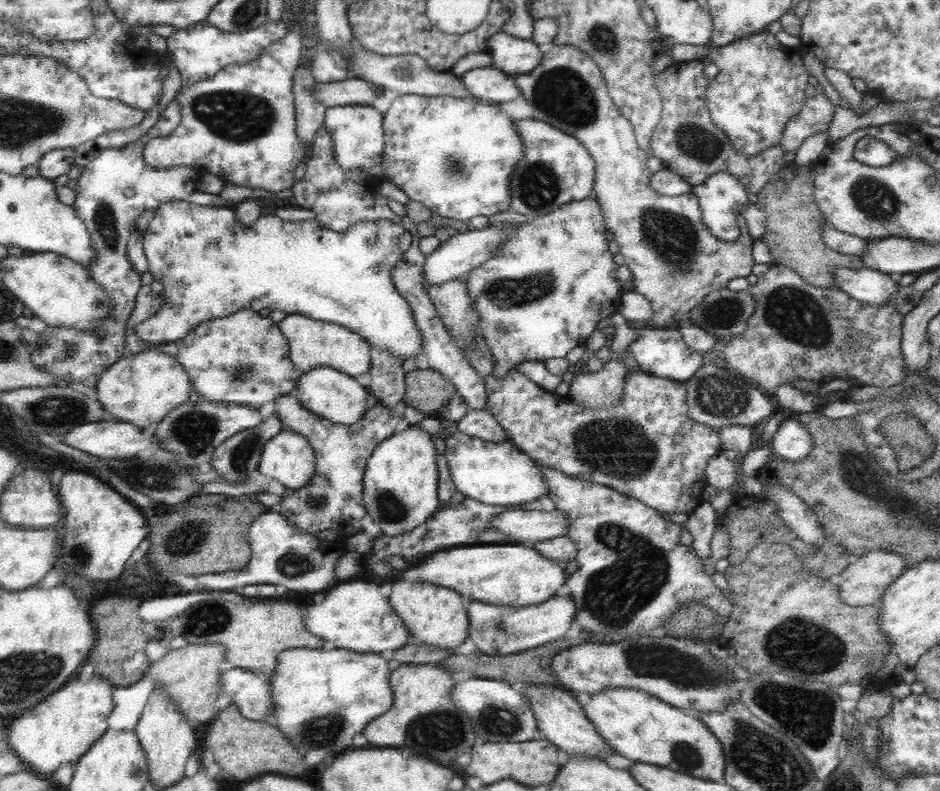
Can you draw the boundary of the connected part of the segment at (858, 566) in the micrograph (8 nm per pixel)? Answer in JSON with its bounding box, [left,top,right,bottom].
[839,552,905,608]

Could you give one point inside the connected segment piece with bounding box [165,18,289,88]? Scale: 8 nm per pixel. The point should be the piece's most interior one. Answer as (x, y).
(198, 53)

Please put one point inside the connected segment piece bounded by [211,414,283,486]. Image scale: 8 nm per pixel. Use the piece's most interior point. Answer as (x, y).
(237, 459)

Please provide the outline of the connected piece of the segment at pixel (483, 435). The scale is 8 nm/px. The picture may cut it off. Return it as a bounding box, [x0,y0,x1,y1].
[453,410,507,442]

